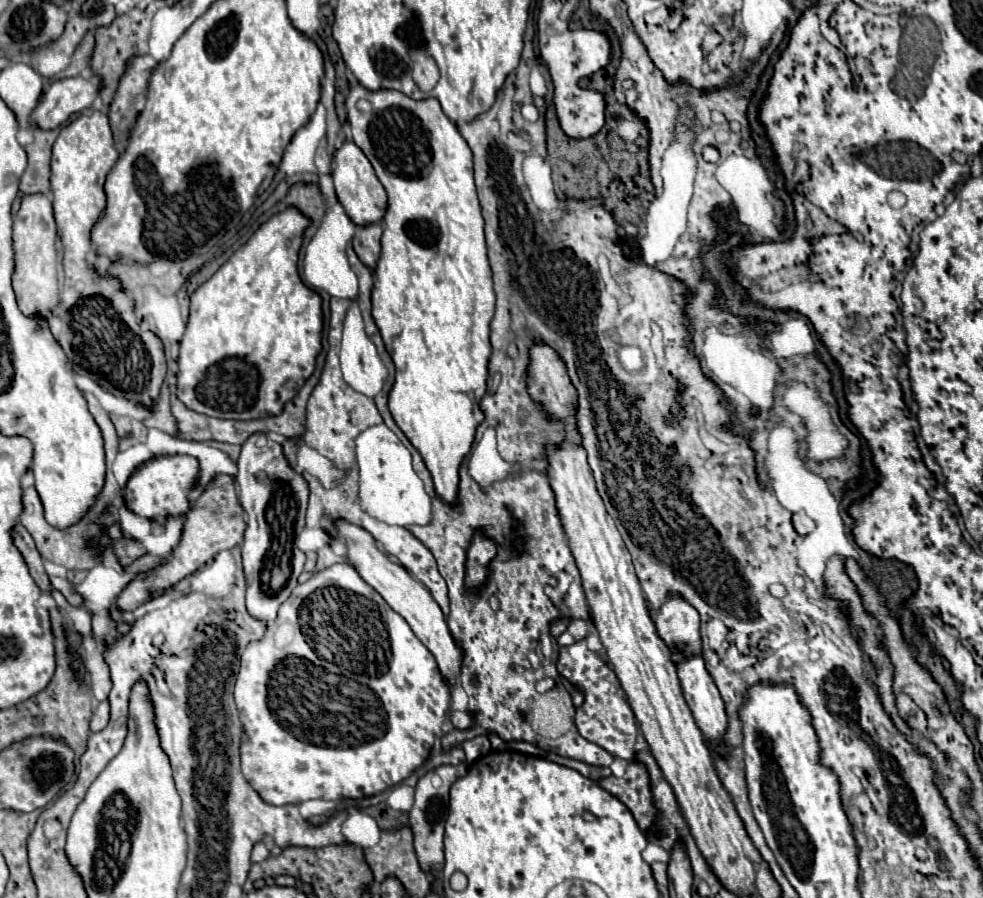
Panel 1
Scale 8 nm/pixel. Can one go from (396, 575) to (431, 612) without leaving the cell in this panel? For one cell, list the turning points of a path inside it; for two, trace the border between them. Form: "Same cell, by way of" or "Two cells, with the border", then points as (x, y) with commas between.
Same cell, by way of (408, 596)

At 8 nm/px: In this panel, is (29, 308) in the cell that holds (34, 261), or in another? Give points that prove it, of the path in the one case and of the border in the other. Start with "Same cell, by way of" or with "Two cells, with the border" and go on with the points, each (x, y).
Same cell, by way of (26, 284)

